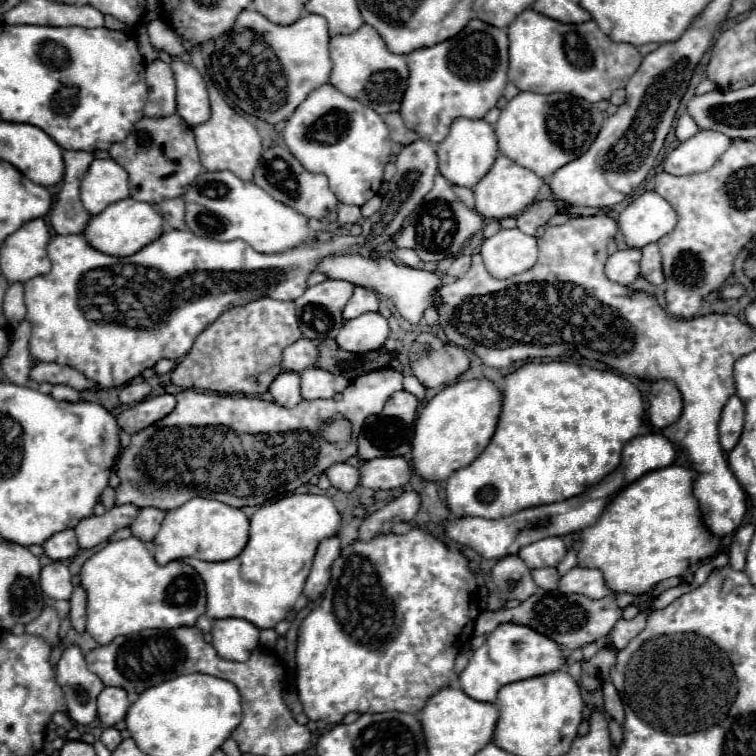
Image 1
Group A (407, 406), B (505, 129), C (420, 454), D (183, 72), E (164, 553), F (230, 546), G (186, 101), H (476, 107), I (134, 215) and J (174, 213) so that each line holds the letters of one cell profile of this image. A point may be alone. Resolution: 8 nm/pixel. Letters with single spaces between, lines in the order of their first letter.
A
B
C
D G
E F
H
I
J

